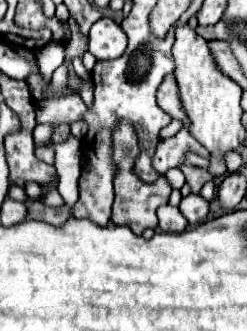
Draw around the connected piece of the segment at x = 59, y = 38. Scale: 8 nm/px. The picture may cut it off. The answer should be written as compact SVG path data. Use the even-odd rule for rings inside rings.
M56 16L48 18L48 20L46 20L46 26L52 30L52 40L54 40L54 42L64 44L64 42L68 40L68 38L66 38L66 24L64 24L62 20L58 20Z

